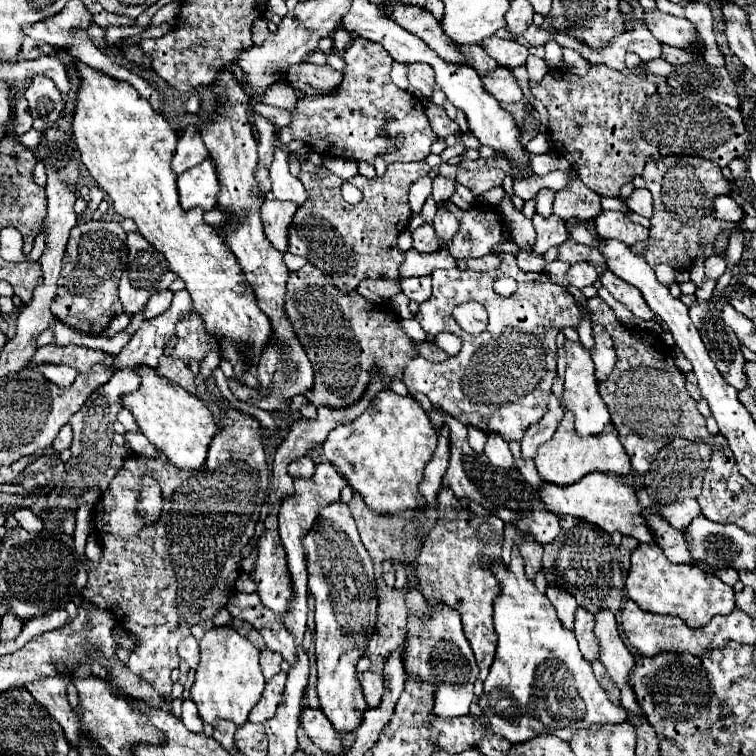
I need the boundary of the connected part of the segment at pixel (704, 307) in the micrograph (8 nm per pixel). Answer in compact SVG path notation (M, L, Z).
M706 278L704 284L696 290L696 296L698 296L698 302L690 308L690 320L694 322L694 326L700 330L700 336L710 352L710 358L716 362L716 368L720 370L720 374L724 376L724 380L728 384L732 384L736 390L744 390L748 386L748 376L746 376L746 370L744 370L744 364L746 364L746 358L740 350L740 340L736 338L736 334L724 324L720 312L722 312L722 306L708 306L708 300L712 296L712 290L716 286L716 280L710 280Z

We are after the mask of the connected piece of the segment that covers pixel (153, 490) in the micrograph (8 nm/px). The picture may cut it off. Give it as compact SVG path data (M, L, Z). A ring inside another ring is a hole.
M144 476L142 478L142 488L140 488L140 494L142 494L142 500L140 504L136 506L136 510L144 516L144 520L150 524L150 522L156 522L160 518L160 512L162 512L162 498L160 498L160 486Z

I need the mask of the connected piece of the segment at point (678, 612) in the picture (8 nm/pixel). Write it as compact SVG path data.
M640 544L632 552L632 566L626 576L626 592L642 610L678 616L690 628L700 628L708 624L712 616L734 610L734 590L728 584L698 566L670 562L658 544Z

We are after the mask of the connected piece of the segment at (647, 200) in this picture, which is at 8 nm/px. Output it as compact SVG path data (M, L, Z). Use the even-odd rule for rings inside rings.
M636 188L624 202L632 212L636 212L644 218L652 216L652 196L646 188Z

